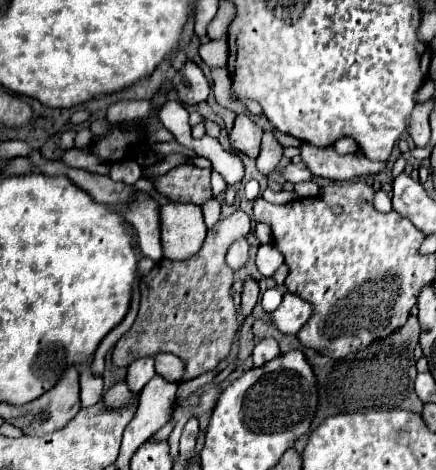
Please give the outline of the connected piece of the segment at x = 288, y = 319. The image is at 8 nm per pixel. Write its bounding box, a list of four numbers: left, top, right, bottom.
[270,293,312,335]

